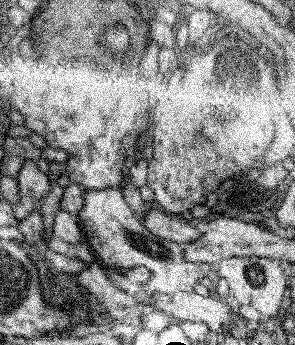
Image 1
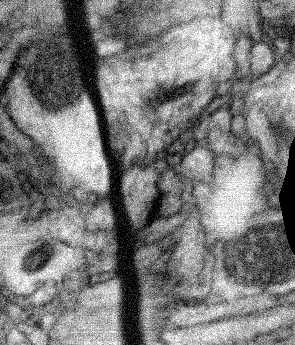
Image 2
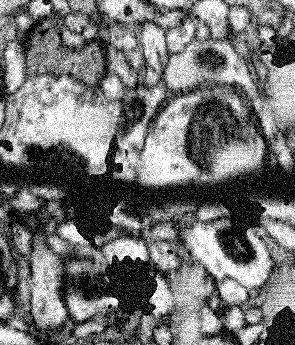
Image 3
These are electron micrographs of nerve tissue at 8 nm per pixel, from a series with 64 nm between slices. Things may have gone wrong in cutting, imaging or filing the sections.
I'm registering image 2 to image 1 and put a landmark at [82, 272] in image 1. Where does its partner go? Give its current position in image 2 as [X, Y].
[155, 248]

